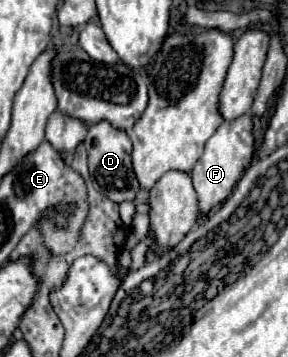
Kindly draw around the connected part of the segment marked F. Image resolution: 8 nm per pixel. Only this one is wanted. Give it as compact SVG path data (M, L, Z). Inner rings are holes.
M245 113L233 121L225 119L219 125L219 129L215 131L215 135L205 143L205 151L191 171L193 185L195 185L195 191L199 197L199 207L201 207L203 215L209 213L209 209L221 205L229 197L229 193L233 191L233 187L237 185L237 181L245 173L245 169L249 167L249 163L253 159L253 149L255 149L253 119L249 113Z

